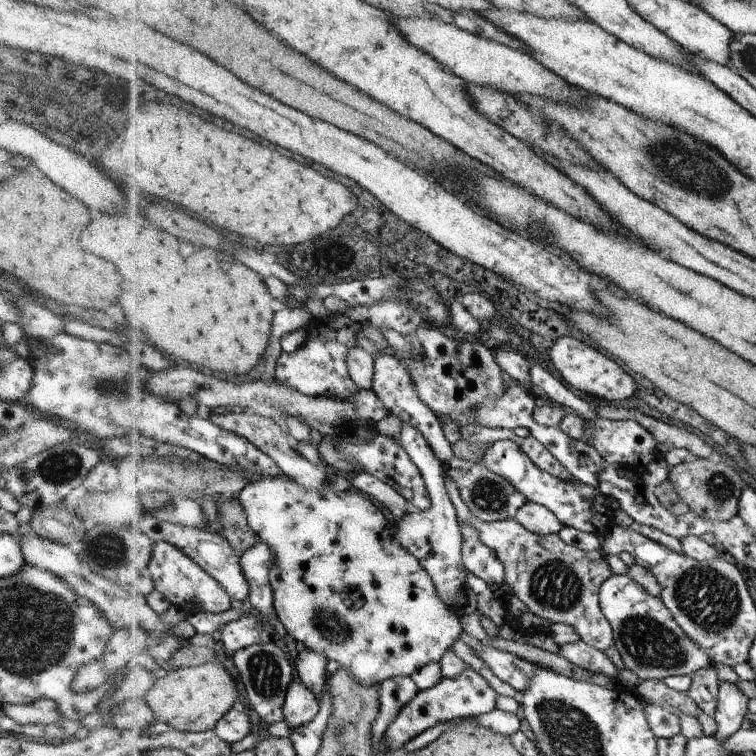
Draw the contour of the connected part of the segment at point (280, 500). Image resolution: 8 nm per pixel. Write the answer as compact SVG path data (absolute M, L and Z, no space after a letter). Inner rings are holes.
M287 476L263 477L260 481L252 481L249 485L242 489L239 495L241 502L249 514L249 521L252 528L257 532L261 540L266 540L278 554L276 564L272 568L271 581L274 587L274 596L276 597L276 610L278 618L284 624L290 635L293 635L299 642L300 647L310 648L316 652L324 652L328 654L330 660L336 660L343 668L352 670L354 675L362 684L366 686L380 685L388 678L396 678L396 676L410 676L414 670L422 668L428 662L439 662L444 656L446 650L458 640L460 632L462 632L462 624L460 620L454 616L454 610L450 606L446 606L445 600L438 594L437 585L434 579L426 572L425 567L418 562L415 556L406 554L404 550L400 552L396 546L400 546L399 542L394 542L392 538L392 526L386 520L386 516L378 510L378 503L366 496L360 490L351 488L346 491L334 492L334 490L316 490L301 485L300 483L288 480Z

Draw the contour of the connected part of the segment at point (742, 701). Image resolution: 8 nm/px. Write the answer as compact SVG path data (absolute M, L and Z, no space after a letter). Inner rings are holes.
M724 681L719 682L716 694L716 734L714 738L718 742L724 742L734 732L738 732L744 716L748 714L748 697L738 688L737 684Z

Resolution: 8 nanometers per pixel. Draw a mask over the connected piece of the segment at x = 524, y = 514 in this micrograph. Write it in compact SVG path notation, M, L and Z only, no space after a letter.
M526 501L526 504L518 510L515 516L516 522L526 527L526 530L534 534L549 535L558 534L562 530L562 523L545 506Z

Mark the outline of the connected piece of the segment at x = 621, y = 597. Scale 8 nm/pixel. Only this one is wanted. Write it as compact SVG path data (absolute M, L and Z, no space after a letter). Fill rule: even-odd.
M613 575L600 586L598 600L602 614L612 626L613 642L620 652L626 669L642 680L663 680L666 677L693 675L700 669L714 665L706 650L702 650L678 626L669 607L656 598L630 575Z

